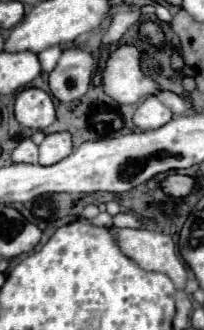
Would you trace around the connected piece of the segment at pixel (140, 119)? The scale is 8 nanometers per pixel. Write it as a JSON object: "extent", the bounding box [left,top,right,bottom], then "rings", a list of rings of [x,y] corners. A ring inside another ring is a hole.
{"extent":[134,96,172,130],"rings":[[[158,96],[144,98],[138,106],[138,110],[134,112],[134,124],[140,130],[154,130],[154,128],[164,126],[170,120],[172,120],[172,110],[168,106],[164,106],[158,100]]]}

